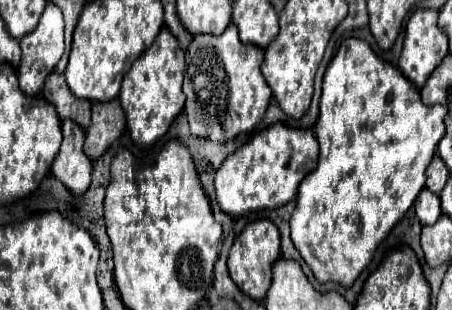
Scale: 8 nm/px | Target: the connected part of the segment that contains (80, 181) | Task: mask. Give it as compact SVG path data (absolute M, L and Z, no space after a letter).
M66 119L62 121L62 133L64 133L64 141L60 153L52 163L52 173L70 191L82 195L86 193L86 187L90 187L90 173L92 173L92 161L82 151L84 129L72 123L70 119Z

